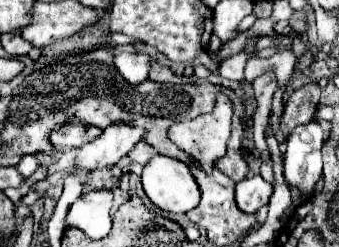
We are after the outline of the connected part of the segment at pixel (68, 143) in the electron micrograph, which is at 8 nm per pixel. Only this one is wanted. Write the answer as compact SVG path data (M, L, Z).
M69 121L59 129L53 129L49 141L55 149L77 149L87 141L93 141L97 135L101 135L99 127L81 125L81 121Z

